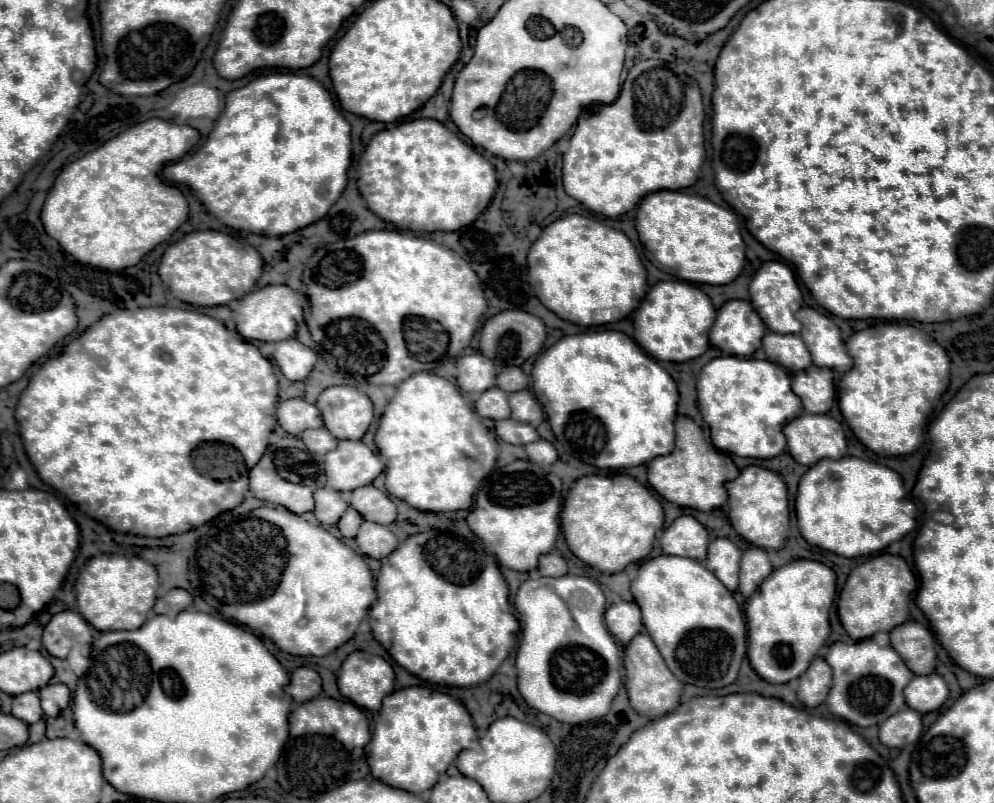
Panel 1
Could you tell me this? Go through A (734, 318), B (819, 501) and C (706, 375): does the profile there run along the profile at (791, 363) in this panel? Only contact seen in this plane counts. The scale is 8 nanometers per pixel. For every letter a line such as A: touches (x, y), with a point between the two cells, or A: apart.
A: touches (762, 339)
B: apart
C: touches (779, 365)

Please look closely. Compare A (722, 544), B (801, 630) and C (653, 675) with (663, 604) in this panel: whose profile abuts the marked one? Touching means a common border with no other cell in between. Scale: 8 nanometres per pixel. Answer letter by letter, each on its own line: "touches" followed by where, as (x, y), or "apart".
A: touches (716, 577)
B: touches (746, 633)
C: touches (663, 659)

